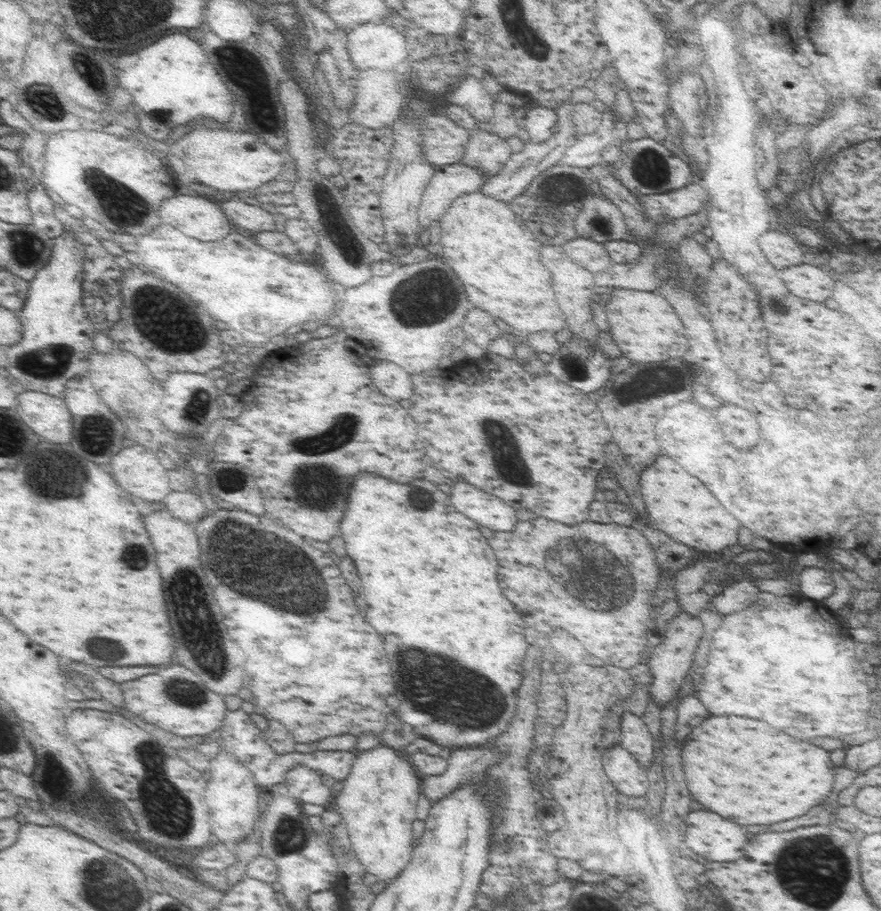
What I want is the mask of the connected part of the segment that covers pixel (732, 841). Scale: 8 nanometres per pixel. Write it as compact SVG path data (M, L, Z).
M689 812L685 818L686 834L683 843L690 848L690 859L699 864L705 861L732 862L742 858L746 834L734 822L728 822L712 812Z

